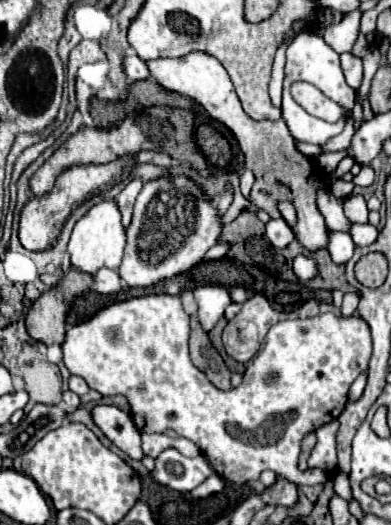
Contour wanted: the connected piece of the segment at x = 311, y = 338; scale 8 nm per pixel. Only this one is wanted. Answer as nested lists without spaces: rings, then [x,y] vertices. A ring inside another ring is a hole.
[[[150,294],[110,304],[90,320],[68,328],[62,352],[70,374],[84,378],[92,390],[102,396],[124,394],[128,398],[132,420],[140,432],[166,432],[170,428],[178,436],[190,438],[198,448],[202,448],[220,478],[246,484],[250,480],[258,480],[264,470],[272,470],[296,486],[324,484],[328,480],[324,472],[298,470],[302,438],[340,416],[348,400],[348,388],[358,374],[368,370],[372,356],[368,324],[364,324],[360,316],[336,318],[330,312],[306,320],[278,322],[268,330],[260,352],[248,362],[244,382],[226,392],[214,388],[204,372],[192,364],[188,356],[188,336],[190,324],[180,296]]]

